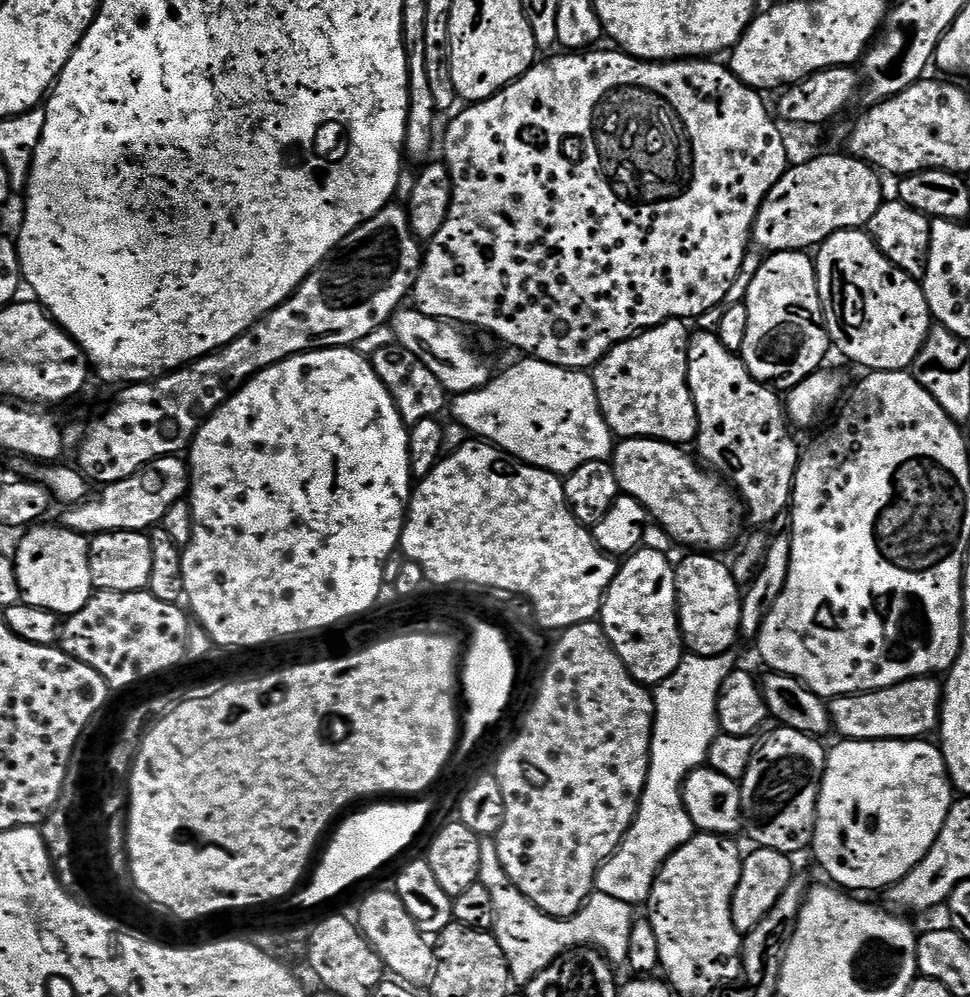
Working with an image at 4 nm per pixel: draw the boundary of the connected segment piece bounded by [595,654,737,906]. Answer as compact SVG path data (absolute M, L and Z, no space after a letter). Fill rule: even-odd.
M685 655L678 670L670 674L662 683L655 685L656 721L652 727L652 749L650 750L650 766L644 792L640 795L640 805L636 811L630 830L624 835L624 841L618 850L598 870L595 891L610 894L610 898L618 898L618 902L626 902L633 906L643 905L652 893L656 881L656 873L667 860L694 835L692 819L684 805L684 783L696 768L705 767L708 751L714 738L720 732L720 723L716 721L718 694L722 682L737 667L735 655L694 656Z

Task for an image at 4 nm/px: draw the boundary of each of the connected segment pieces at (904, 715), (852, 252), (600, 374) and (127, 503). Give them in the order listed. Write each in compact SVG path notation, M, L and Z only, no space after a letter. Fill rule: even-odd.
M919 676L882 690L835 696L828 704L828 712L832 716L832 728L840 731L839 735L846 740L919 740L937 731L942 701L941 681L932 676Z
M858 228L830 234L830 238L819 245L814 263L820 304L824 307L824 326L828 330L831 347L835 351L837 348L846 359L861 364L868 372L909 371L914 358L918 358L918 350L922 350L926 342L928 332L934 327L921 281L890 262L867 231Z
M667 320L658 326L648 328L645 332L623 340L614 346L590 375L594 382L594 390L598 394L598 402L602 414L606 418L608 428L613 437L633 440L641 436L651 440L664 440L668 444L688 446L696 439L696 407L688 385L688 341L689 325L683 320Z
M179 455L163 456L150 462L130 478L105 484L100 493L89 495L83 502L63 509L63 527L93 537L99 532L148 532L163 525L166 510L174 502L185 499L190 492L190 473L187 463Z

